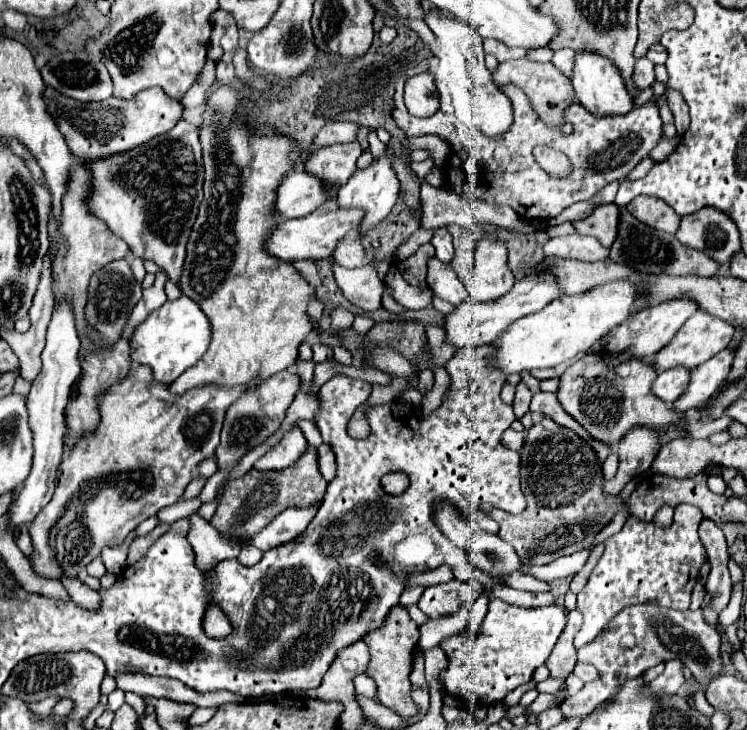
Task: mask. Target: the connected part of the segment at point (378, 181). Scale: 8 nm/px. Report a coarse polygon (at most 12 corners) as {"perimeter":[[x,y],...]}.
{"perimeter":[[391,154],[357,170],[337,208],[361,208],[359,232],[389,216],[399,198]]}

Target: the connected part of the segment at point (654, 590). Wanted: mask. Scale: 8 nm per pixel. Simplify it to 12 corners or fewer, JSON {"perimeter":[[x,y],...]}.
{"perimeter":[[701,510],[631,515],[577,594],[575,648],[625,606],[689,608]]}

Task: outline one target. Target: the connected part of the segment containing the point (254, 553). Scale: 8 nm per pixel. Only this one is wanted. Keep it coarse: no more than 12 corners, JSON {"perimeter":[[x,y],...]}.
{"perimeter":[[243,546],[239,562],[253,566],[263,558],[255,546]]}

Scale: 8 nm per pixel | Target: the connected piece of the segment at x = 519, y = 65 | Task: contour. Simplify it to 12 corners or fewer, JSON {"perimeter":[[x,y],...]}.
{"perimeter":[[499,62],[493,80],[529,96],[547,124],[561,124],[573,102],[571,80],[551,62]]}

